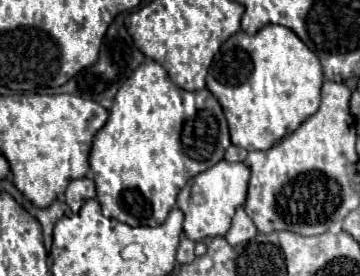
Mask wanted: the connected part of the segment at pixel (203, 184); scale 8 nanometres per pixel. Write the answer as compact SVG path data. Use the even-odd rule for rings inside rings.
M220 160L212 168L200 172L196 178L188 182L188 186L178 194L178 208L184 212L184 234L198 242L204 238L224 236L228 230L228 222L232 220L232 214L238 206L244 206L246 202L246 190L248 190L248 178L250 170L242 162L226 162Z

